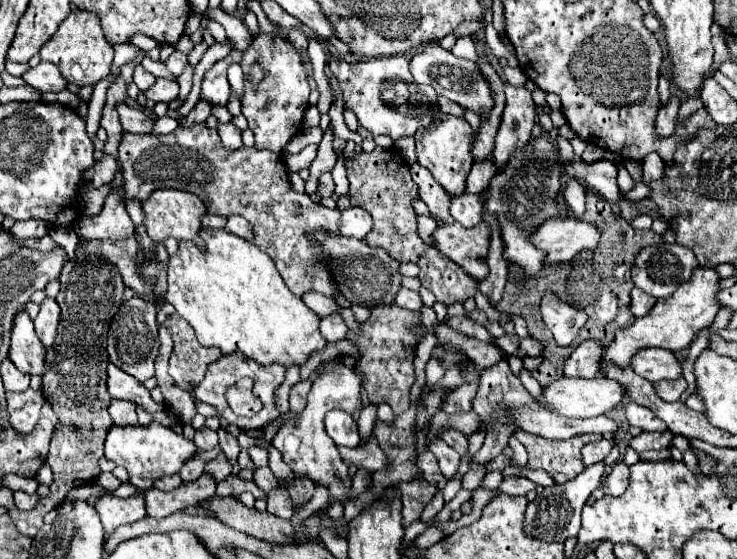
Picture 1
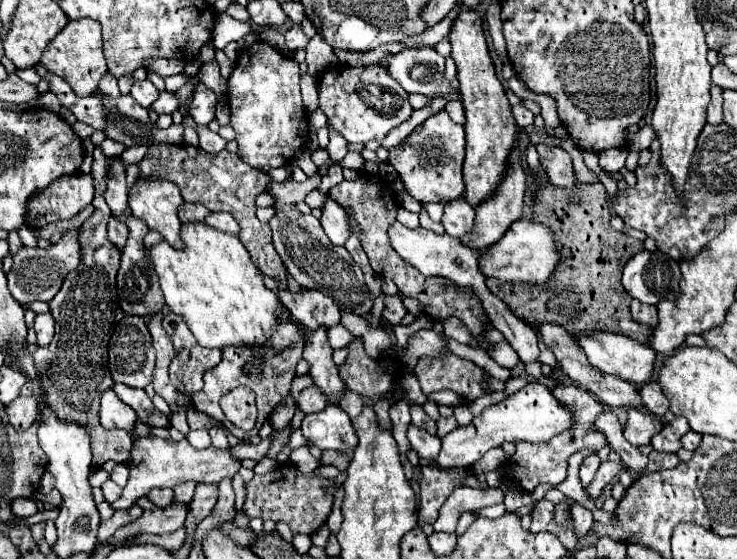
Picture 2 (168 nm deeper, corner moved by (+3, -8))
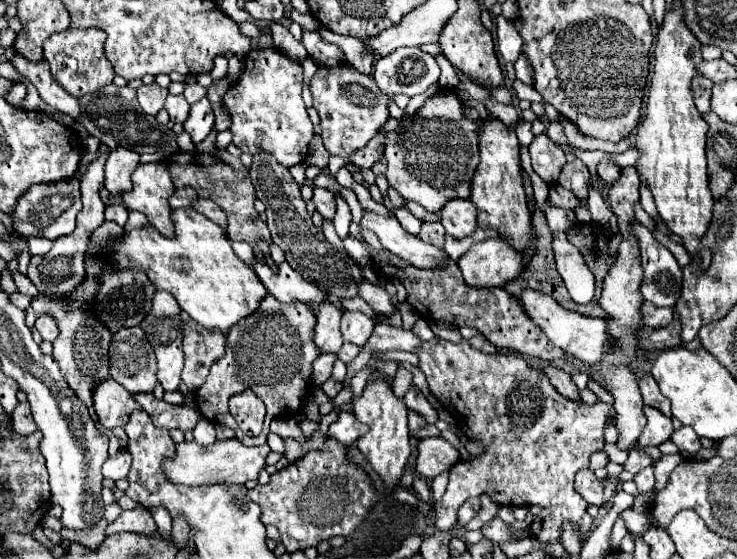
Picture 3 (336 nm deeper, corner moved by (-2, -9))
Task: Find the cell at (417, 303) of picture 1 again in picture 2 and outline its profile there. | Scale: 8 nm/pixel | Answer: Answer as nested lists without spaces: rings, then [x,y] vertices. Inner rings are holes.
[[[385,295],[385,299],[383,299],[383,303],[385,303],[385,309],[383,309],[383,317],[389,321],[389,323],[393,323],[393,325],[397,325],[403,317],[405,317],[405,309],[403,309],[403,303],[401,303],[401,299],[397,297],[397,295]]]

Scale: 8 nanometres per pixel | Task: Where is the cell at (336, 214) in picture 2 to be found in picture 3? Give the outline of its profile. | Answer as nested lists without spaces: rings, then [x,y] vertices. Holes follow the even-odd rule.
[[[314,188],[314,196],[312,196],[316,210],[326,218],[326,220],[334,220],[336,214],[336,196],[330,190],[324,188]]]

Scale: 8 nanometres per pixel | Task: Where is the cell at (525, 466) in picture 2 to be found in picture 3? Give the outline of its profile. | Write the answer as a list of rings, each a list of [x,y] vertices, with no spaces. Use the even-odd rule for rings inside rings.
[[[434,338],[430,342],[424,342],[420,352],[416,354],[420,358],[420,370],[426,374],[426,380],[430,384],[430,392],[454,416],[454,420],[460,422],[462,434],[466,434],[468,438],[476,438],[486,446],[486,452],[482,456],[474,458],[470,464],[456,464],[450,470],[450,480],[444,496],[432,504],[434,526],[438,530],[452,528],[456,524],[456,512],[464,500],[488,494],[494,502],[504,506],[540,506],[542,512],[530,524],[530,532],[542,542],[560,540],[560,530],[564,522],[578,526],[578,530],[586,536],[594,520],[586,512],[588,503],[580,498],[580,494],[574,492],[574,474],[580,468],[588,466],[588,458],[592,452],[604,448],[604,428],[608,422],[614,422],[614,408],[604,402],[572,402],[570,398],[564,398],[548,382],[548,378],[542,372],[534,370],[524,358],[502,352],[496,356],[488,356],[480,350],[474,350],[468,340],[452,344],[448,340]]]

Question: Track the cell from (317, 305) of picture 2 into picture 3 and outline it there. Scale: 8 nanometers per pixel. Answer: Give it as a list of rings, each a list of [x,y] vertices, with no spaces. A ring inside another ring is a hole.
[[[256,260],[254,262],[254,272],[258,274],[258,278],[266,286],[266,290],[272,296],[276,296],[276,300],[280,300],[284,304],[304,302],[306,306],[324,304],[328,300],[326,292],[322,292],[316,286],[312,286],[312,282],[306,282],[300,276],[300,272],[296,272],[288,262],[282,262],[278,266],[278,270],[280,272],[274,274],[264,260]]]

